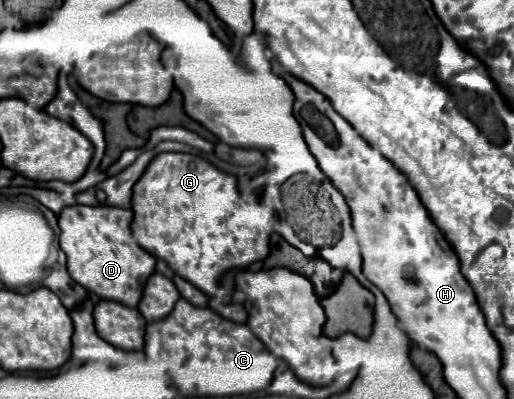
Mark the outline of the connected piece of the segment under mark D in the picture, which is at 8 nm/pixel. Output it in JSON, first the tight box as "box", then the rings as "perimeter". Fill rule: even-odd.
{"box":[59,206,155,308],"perimeter":[[[71,206],[59,214],[61,250],[67,254],[71,278],[101,300],[113,300],[135,308],[143,296],[147,278],[155,270],[155,258],[139,248],[131,234],[131,210]]]}

